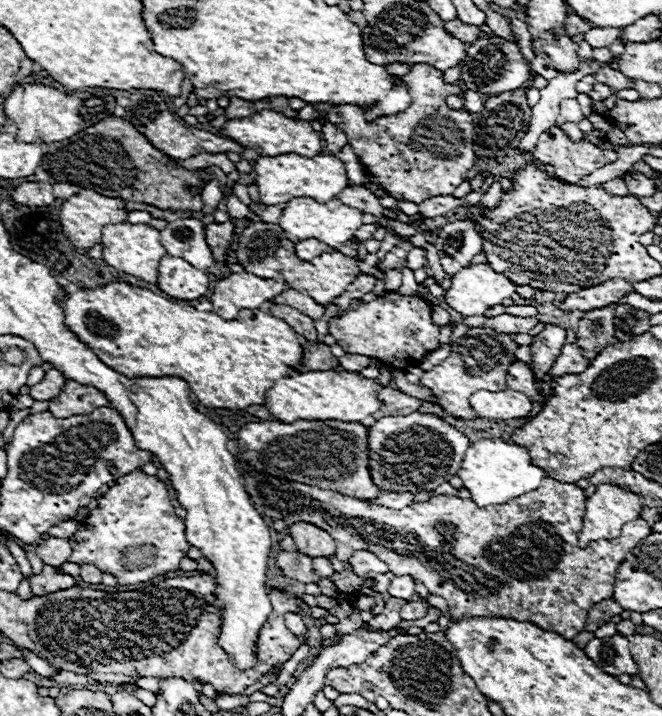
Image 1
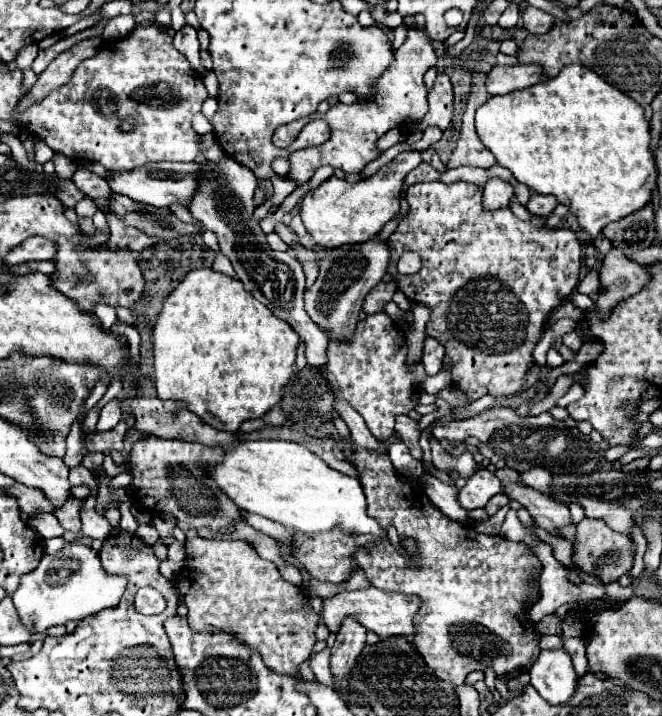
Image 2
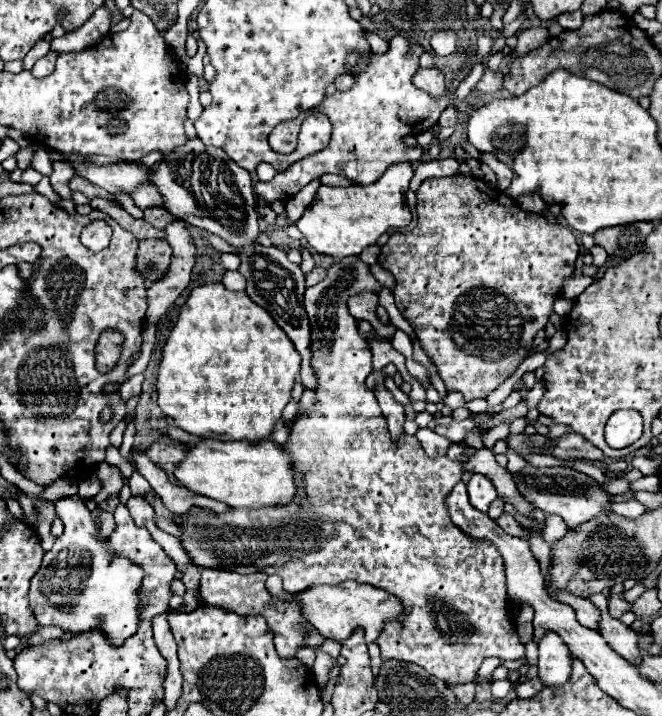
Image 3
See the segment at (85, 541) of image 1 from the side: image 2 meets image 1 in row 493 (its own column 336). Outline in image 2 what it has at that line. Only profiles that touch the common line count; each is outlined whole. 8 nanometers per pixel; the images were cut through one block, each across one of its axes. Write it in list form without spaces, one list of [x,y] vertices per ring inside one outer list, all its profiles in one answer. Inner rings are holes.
[[[406,26],[406,40],[404,44],[396,50],[396,60],[388,70],[378,78],[376,82],[376,96],[368,100],[366,106],[352,104],[336,104],[332,106],[326,116],[322,116],[330,130],[332,136],[328,142],[304,150],[296,150],[290,154],[290,178],[298,180],[300,184],[310,180],[316,168],[330,164],[332,168],[340,168],[344,172],[362,172],[362,168],[372,162],[374,158],[380,156],[380,150],[376,148],[376,140],[386,134],[388,130],[400,126],[400,124],[412,124],[420,120],[426,112],[426,86],[424,86],[424,74],[436,64],[434,48],[428,42],[428,36],[420,28]]]

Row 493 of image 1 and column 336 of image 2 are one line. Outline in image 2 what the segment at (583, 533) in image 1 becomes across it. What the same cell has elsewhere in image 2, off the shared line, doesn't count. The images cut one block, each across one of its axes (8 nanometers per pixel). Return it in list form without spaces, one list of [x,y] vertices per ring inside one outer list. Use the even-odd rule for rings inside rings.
[[[370,586],[370,588],[364,588],[364,590],[352,590],[352,592],[344,590],[344,592],[328,598],[328,600],[324,600],[322,618],[324,618],[330,632],[338,630],[344,616],[354,616],[368,630],[376,632],[380,638],[394,636],[394,634],[412,636],[412,634],[416,634],[414,616],[420,610],[420,606],[422,606],[422,600],[418,596],[410,596],[410,594],[402,594],[402,592],[384,592],[384,590]]]

